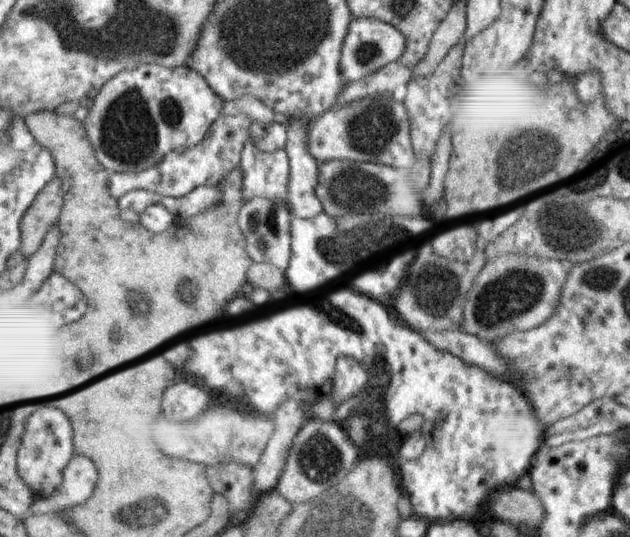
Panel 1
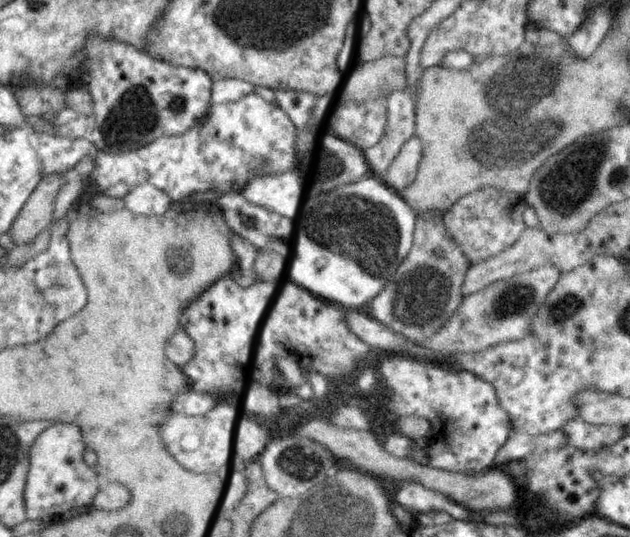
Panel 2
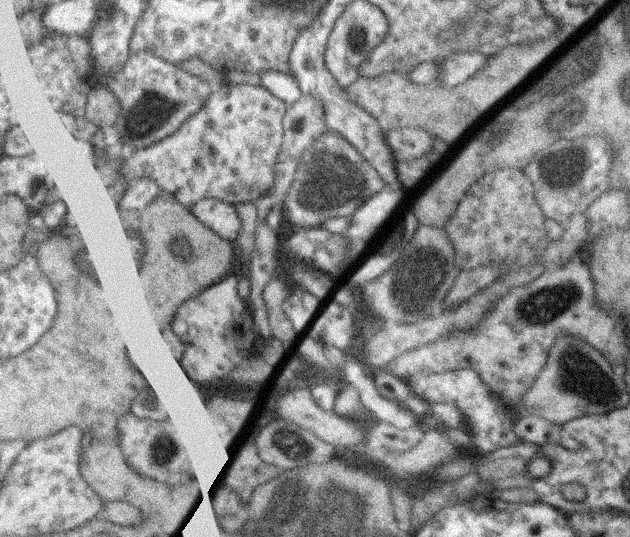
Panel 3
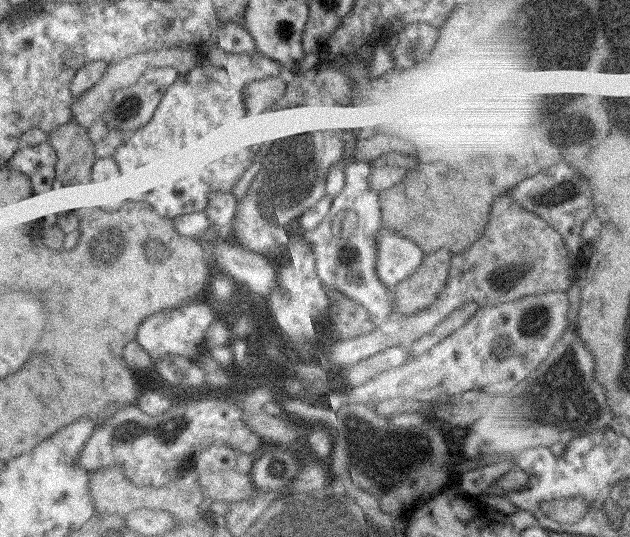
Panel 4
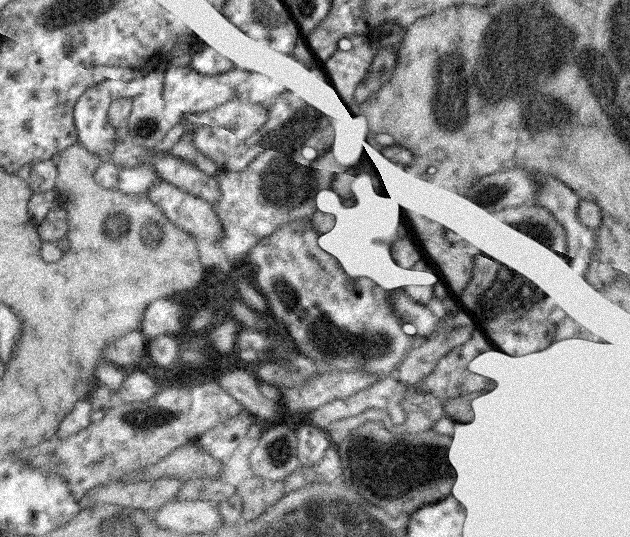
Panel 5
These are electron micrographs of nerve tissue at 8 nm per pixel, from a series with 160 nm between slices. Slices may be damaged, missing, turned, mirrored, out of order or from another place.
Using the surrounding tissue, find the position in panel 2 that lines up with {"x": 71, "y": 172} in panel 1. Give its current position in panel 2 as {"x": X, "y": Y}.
{"x": 73, "y": 162}

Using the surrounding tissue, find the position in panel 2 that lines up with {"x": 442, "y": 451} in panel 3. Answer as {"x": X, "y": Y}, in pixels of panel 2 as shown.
{"x": 428, "y": 462}

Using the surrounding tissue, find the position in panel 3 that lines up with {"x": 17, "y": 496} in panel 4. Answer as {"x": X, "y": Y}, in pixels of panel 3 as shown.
{"x": 7, "y": 488}

